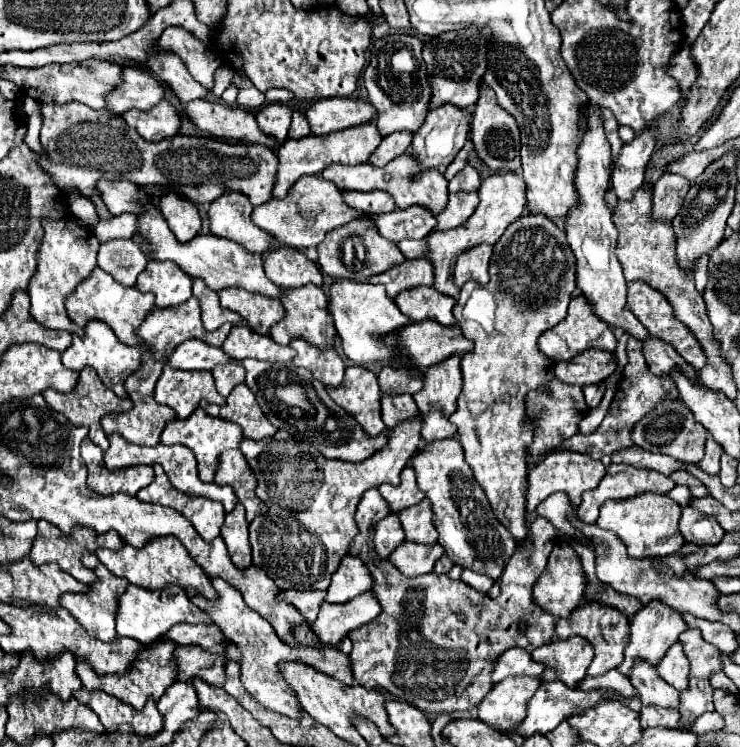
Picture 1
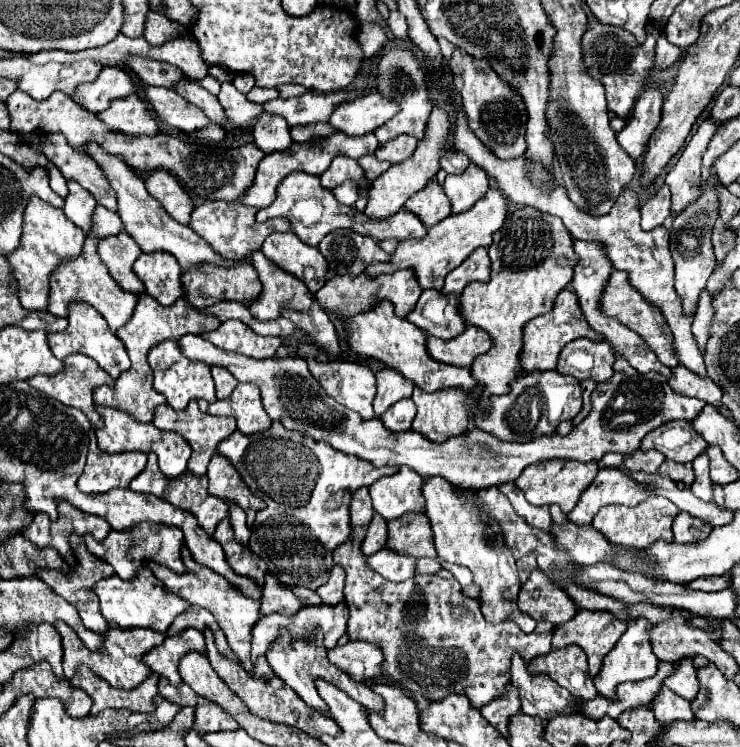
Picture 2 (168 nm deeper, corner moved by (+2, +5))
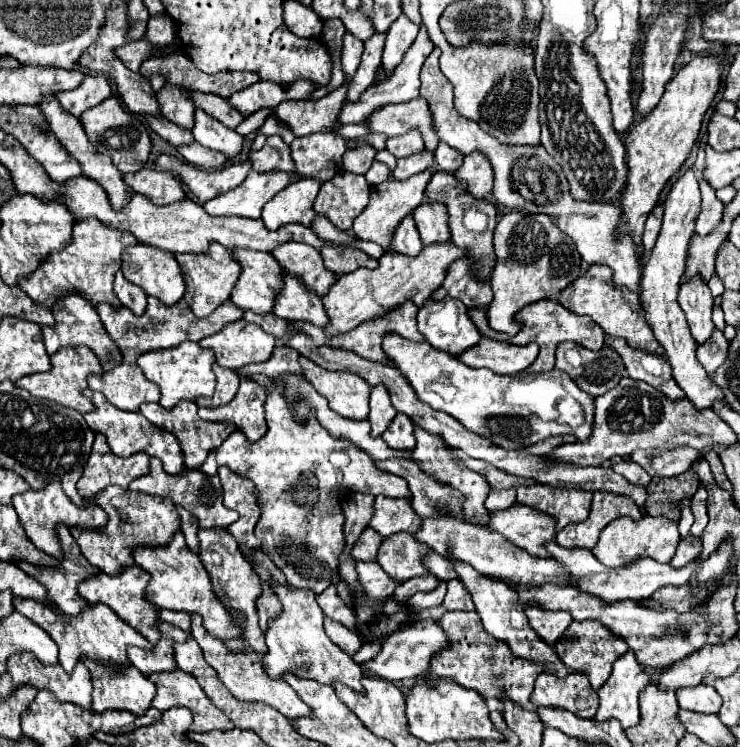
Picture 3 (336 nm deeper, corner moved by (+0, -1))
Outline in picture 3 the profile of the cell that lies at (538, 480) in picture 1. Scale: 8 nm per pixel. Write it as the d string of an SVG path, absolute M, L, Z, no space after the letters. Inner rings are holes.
M548 485L518 487L518 503L556 519L556 531L568 523L582 523L588 517L592 493L582 489L556 489Z

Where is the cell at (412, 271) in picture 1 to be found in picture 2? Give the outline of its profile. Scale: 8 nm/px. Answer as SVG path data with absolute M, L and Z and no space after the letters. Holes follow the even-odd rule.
M404 269L404 271L396 271L396 273L382 273L382 275L376 275L376 277L368 277L366 273L358 275L358 277L354 277L354 275L334 275L316 293L316 299L322 305L322 309L336 313L340 319L344 319L348 315L354 315L354 313L360 313L360 311L366 311L380 299L392 301L394 309L396 309L396 315L406 317L414 309L420 293L422 293L420 283L416 283L416 277L412 277L412 269Z

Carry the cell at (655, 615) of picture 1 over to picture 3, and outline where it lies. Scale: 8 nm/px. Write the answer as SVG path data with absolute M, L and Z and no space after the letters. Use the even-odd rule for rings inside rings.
M628 651L626 655L622 655L614 663L610 679L598 691L600 707L596 713L596 721L618 719L624 729L638 725L640 723L638 693L648 683L650 683L650 677L644 673L634 653Z

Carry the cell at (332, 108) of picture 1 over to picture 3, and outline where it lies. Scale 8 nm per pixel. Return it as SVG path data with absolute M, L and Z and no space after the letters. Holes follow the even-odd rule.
M422 97L398 105L384 105L382 109L376 109L368 121L370 131L384 133L388 137L398 137L416 129L420 131L428 151L434 151L440 141L438 135L434 135L434 123L430 123L430 107L426 107L426 99Z

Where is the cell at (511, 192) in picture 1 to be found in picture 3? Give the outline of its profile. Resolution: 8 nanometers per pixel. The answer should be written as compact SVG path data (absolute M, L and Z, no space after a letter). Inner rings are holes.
M452 241L426 245L418 257L386 253L386 255L382 255L380 265L376 269L360 267L348 275L342 275L328 289L328 293L322 297L322 303L324 303L326 315L328 315L326 327L314 327L312 323L290 323L290 333L300 331L300 333L306 333L314 341L314 345L328 345L334 335L346 333L346 331L358 327L360 323L382 317L408 299L416 307L422 307L422 303L426 303L426 299L430 299L432 291L436 287L440 287L448 265L452 261L456 261L458 257L464 257L464 251L460 247L456 247Z

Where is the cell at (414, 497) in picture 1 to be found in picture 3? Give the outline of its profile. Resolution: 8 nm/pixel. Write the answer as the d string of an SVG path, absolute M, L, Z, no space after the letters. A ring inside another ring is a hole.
M378 495L374 503L374 515L368 525L386 539L388 535L394 535L394 533L418 531L420 521L422 519L414 513L408 499L390 499L390 497Z

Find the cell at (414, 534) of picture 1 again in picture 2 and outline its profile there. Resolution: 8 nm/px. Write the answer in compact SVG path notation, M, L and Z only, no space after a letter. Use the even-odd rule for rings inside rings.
M408 513L400 521L388 521L386 547L414 557L436 557L430 521L424 513Z

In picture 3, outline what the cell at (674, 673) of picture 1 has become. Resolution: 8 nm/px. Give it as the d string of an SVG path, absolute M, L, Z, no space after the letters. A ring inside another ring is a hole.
M700 683L698 687L678 689L680 709L696 711L696 713L718 713L722 707L722 697L714 691L714 687Z

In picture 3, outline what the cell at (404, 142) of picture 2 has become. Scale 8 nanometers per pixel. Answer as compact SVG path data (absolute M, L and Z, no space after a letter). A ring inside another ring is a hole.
M422 151L422 153L416 153L412 157L406 157L406 159L398 159L398 165L396 165L396 171L394 171L394 179L398 181L404 181L420 171L426 171L426 169L432 169L434 165L434 155L432 151Z

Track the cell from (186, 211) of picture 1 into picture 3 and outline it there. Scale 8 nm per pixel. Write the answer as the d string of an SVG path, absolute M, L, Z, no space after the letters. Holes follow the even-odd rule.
M144 167L136 173L126 173L122 177L130 189L146 195L156 205L170 205L170 203L182 201L186 197L180 181L166 171L156 171L156 169Z

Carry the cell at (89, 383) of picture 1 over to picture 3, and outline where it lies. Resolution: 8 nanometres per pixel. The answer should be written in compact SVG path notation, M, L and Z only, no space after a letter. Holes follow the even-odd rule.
M60 347L60 351L56 351L50 357L50 361L52 361L50 371L22 377L22 379L16 381L16 387L22 387L22 389L30 391L30 395L34 395L34 397L42 397L42 399L66 405L66 407L76 409L80 413L92 411L94 405L92 405L92 401L88 397L82 395L82 391L88 387L88 383L86 383L88 375L100 375L102 373L98 357L88 347Z

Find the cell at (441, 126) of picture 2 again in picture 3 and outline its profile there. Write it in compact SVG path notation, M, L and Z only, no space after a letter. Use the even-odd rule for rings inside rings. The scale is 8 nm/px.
M422 171L418 175L412 175L410 179L406 181L396 181L396 179L388 179L384 183L380 183L378 187L372 187L370 189L370 203L366 205L366 209L358 215L358 219L354 219L354 233L360 237L360 239L366 239L366 241L374 241L378 243L386 253L392 251L390 249L390 239L392 239L392 233L396 231L398 223L402 221L402 217L410 215L422 201L424 201L424 189L426 189L426 183L430 181L430 171Z

